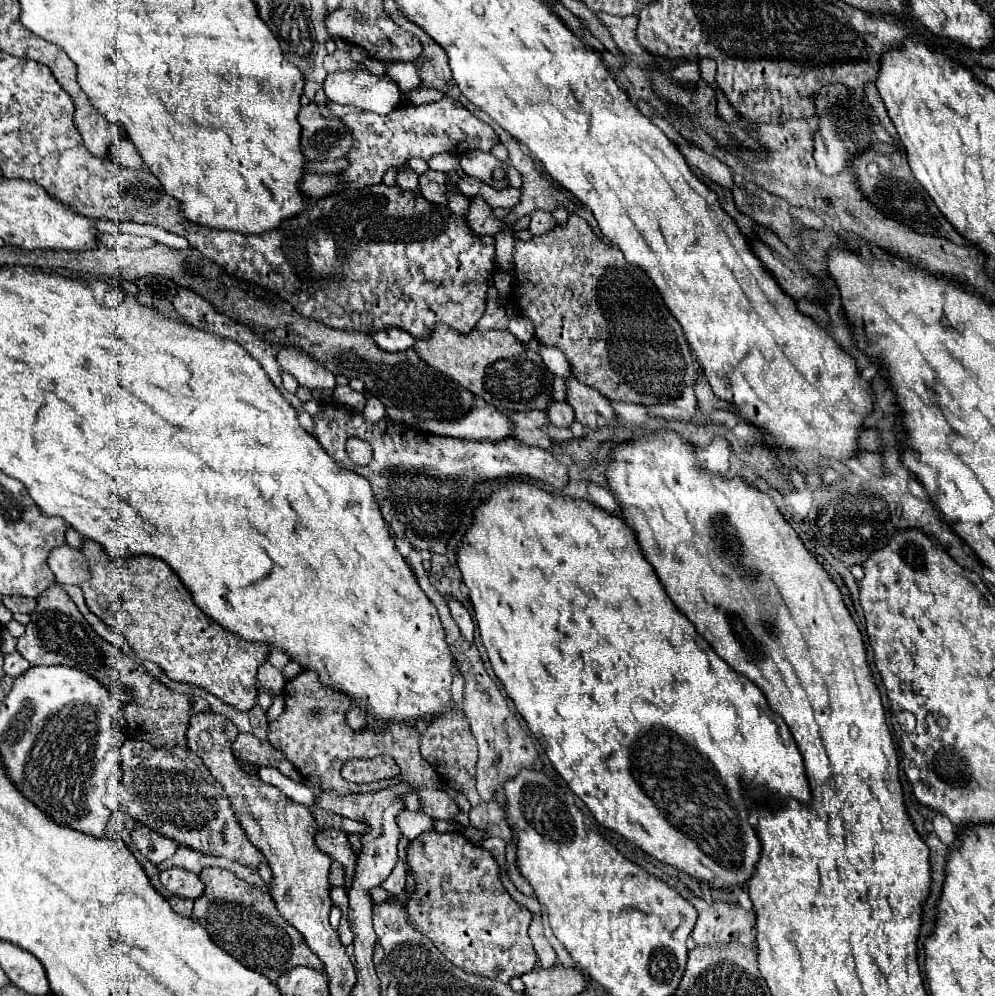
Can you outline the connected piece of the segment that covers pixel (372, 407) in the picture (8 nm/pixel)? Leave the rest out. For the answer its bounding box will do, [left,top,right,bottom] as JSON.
[363,396,387,422]

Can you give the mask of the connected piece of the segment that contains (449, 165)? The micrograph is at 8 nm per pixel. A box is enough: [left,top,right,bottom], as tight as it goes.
[429,152,459,172]

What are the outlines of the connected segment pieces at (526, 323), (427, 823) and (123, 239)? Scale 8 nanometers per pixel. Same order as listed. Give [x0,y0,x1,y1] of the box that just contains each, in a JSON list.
[[507,314,533,344],[399,810,435,840],[101,234,157,248]]

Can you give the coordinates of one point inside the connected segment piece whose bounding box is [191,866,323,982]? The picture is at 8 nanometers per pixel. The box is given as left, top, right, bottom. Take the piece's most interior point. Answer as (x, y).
(240, 919)

